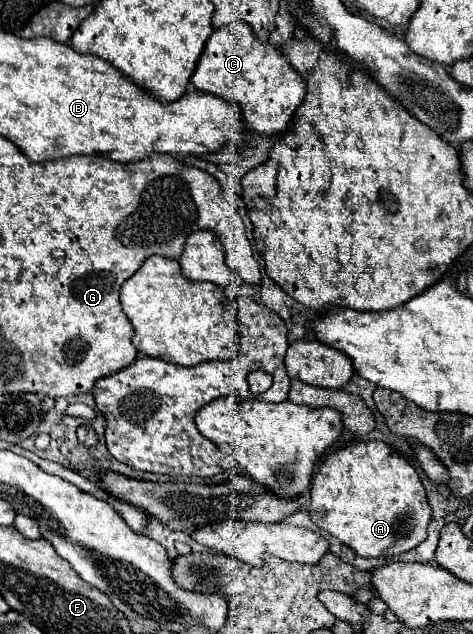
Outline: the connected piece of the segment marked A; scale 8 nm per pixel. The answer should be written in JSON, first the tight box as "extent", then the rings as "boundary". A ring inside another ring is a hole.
{"extent":[311,441,431,557],"boundary":[[[349,441],[329,451],[311,481],[311,519],[361,557],[399,555],[427,537],[431,507],[415,467],[387,443]]]}

